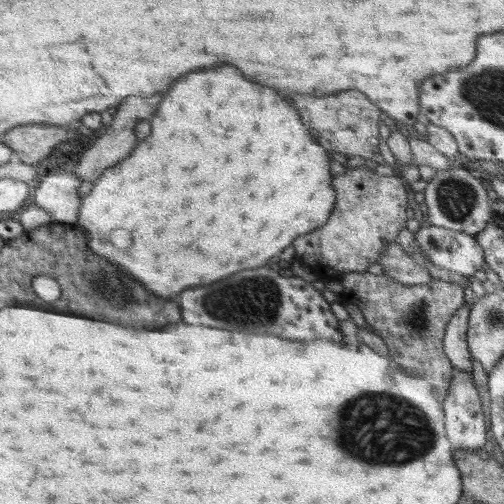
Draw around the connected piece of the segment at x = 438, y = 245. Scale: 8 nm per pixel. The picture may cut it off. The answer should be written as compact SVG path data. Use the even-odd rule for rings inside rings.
M425 224L414 234L416 244L436 268L451 270L466 277L485 270L482 247L475 236Z

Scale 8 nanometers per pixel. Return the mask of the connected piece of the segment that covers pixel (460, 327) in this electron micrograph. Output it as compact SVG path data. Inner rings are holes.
M466 305L456 312L444 340L450 364L453 364L455 371L462 370L467 374L472 373L472 359L466 340L470 308L470 305Z

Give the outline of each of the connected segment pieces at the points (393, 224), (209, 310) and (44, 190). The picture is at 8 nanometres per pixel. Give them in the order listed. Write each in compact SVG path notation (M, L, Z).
M368 167L346 170L332 181L336 206L328 222L308 235L294 239L295 256L305 264L325 265L343 274L364 272L377 261L385 246L395 240L406 226L405 210L410 202L409 183L397 173L379 176Z
M254 268L218 280L218 284L192 288L180 294L186 324L206 324L228 332L274 334L286 340L342 340L340 322L321 291L301 277L270 268Z
M48 174L28 204L49 212L53 222L76 223L82 204L77 188L83 181L75 174Z

